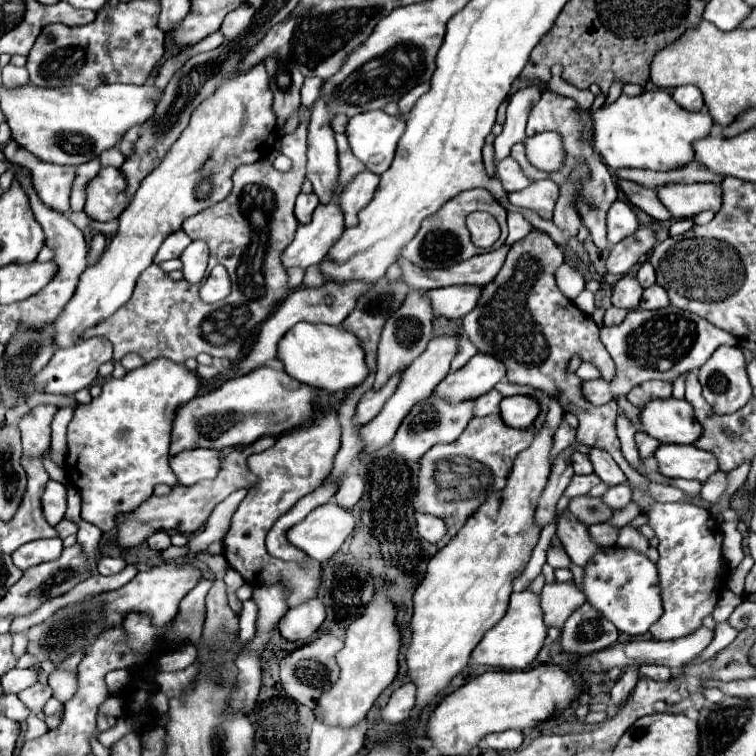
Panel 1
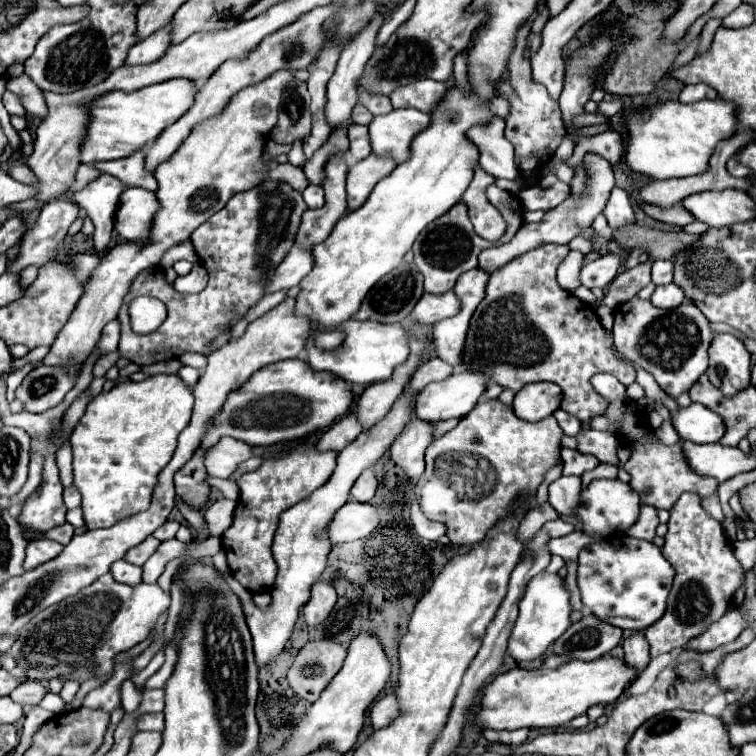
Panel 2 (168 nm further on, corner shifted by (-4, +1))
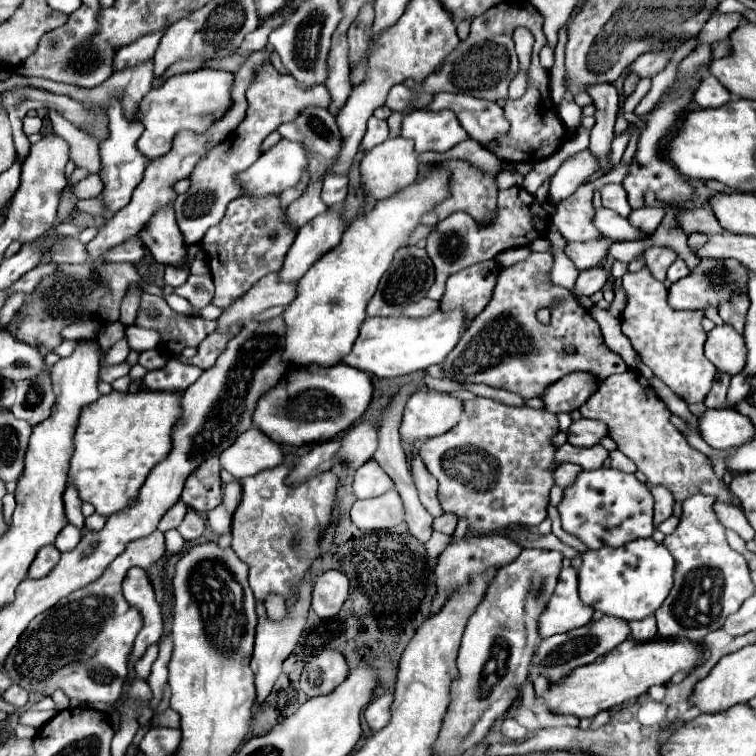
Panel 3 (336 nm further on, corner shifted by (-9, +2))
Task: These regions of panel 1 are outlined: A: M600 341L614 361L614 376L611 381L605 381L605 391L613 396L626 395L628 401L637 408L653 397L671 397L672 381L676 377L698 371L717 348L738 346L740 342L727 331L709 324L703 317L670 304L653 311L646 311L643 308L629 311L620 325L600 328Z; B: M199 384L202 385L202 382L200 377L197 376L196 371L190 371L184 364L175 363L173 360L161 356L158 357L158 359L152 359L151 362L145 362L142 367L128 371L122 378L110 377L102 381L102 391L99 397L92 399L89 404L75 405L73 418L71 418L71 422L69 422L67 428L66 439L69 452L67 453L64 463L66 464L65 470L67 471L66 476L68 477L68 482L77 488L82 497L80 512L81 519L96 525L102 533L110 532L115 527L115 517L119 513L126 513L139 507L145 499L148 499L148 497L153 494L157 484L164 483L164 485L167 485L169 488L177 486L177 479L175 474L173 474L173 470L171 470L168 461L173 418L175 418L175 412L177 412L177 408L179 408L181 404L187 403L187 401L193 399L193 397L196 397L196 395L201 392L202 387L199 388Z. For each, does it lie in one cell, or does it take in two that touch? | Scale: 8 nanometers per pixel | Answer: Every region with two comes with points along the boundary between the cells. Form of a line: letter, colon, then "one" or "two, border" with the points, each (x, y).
A: two, border (671, 382), (663, 379), (649, 379), (634, 387), (626, 395)
B: one

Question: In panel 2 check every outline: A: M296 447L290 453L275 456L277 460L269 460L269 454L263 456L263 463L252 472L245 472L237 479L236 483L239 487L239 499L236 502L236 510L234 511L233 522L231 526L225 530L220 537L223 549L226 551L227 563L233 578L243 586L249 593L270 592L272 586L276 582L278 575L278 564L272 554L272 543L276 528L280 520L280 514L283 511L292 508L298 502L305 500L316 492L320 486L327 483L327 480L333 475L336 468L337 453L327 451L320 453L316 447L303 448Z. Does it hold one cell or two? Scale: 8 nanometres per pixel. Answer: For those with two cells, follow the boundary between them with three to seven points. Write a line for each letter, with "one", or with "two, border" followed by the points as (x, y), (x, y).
A: one

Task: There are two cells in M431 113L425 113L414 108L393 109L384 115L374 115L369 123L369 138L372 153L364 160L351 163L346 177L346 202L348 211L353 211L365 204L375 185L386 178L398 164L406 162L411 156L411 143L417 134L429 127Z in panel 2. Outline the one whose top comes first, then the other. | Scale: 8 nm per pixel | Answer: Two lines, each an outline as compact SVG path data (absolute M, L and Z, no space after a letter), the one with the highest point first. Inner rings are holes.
M414 108L374 115L368 125L372 153L392 155L397 165L406 162L411 156L413 138L429 127L430 122L431 113Z
M369 154L364 160L351 163L346 177L348 211L365 204L375 185L396 168L392 155Z

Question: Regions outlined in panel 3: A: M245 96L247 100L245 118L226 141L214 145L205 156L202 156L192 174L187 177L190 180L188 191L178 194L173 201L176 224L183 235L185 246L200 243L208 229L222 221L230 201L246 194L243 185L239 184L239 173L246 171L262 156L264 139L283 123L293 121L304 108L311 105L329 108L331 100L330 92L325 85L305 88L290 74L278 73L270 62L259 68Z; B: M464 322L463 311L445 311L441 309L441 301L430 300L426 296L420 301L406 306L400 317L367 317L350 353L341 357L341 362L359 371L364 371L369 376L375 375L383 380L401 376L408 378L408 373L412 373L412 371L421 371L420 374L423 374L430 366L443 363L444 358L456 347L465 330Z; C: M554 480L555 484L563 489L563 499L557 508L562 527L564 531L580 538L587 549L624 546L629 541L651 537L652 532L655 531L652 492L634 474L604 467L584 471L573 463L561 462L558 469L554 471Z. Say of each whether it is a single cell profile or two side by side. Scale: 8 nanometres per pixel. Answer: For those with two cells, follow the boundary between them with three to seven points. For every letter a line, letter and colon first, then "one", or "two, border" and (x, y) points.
A: one
B: two, border (440, 308), (438, 307), (429, 315), (423, 317), (402, 316)
C: two, border (581, 470), (573, 482), (563, 490)

